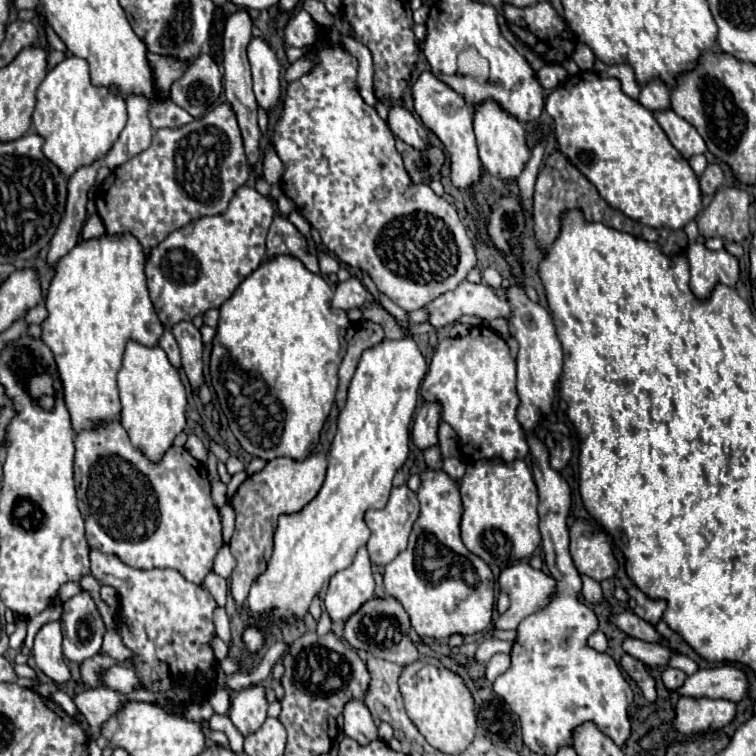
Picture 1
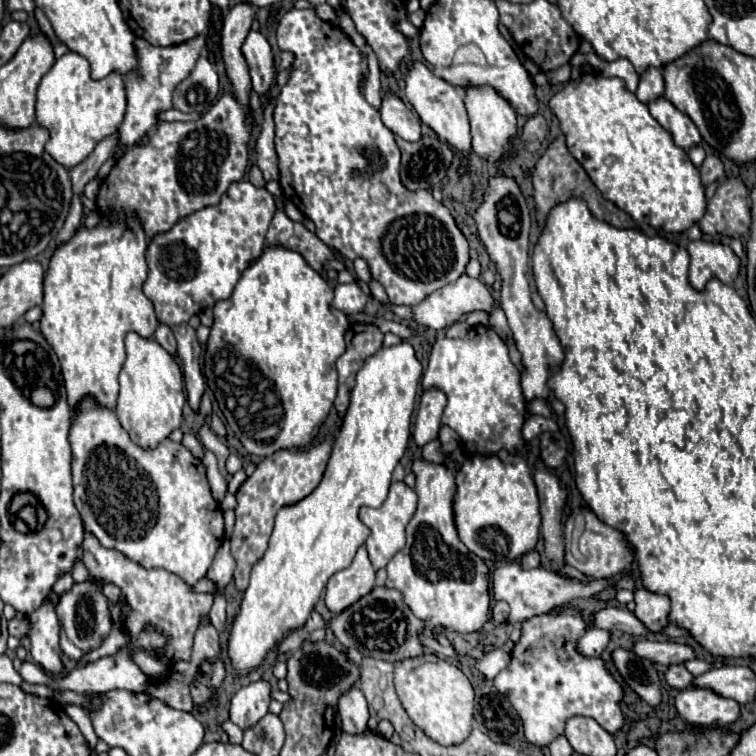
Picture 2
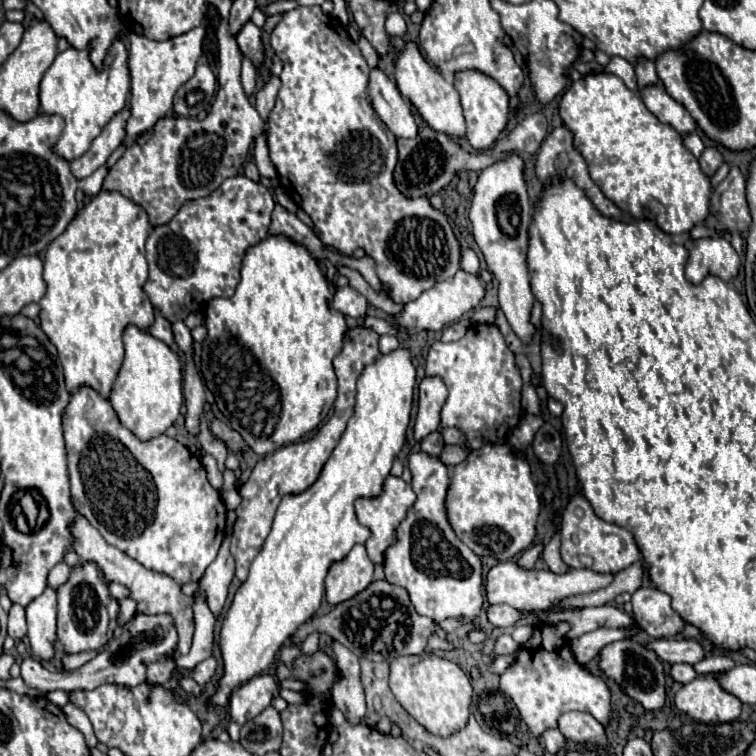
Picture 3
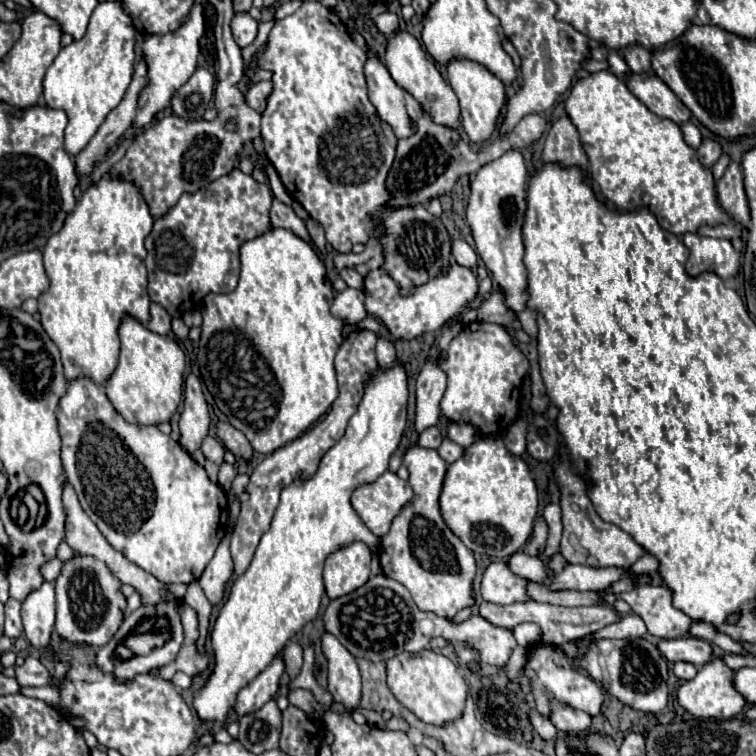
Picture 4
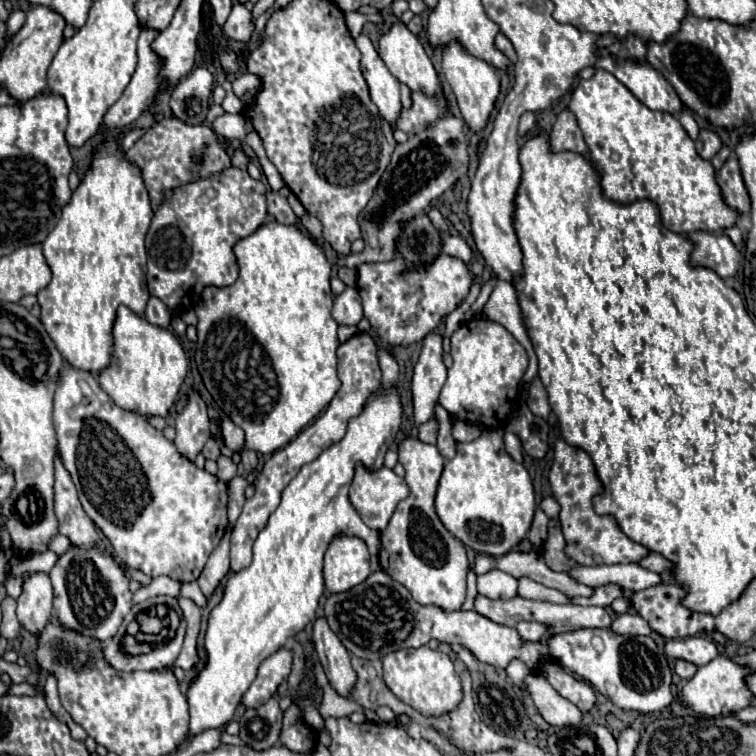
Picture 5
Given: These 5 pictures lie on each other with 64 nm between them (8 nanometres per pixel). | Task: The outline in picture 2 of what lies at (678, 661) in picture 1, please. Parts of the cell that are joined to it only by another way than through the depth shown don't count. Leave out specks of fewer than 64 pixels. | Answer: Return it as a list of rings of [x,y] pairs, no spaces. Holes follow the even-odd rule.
[[[693,659],[686,660],[686,662],[684,662],[684,666],[688,668],[688,672],[690,672],[690,674],[700,676],[700,674],[704,674],[706,670],[710,670],[710,668],[714,668],[714,666],[722,666],[722,664],[720,664],[720,662],[716,662],[716,664],[708,664],[708,662],[704,662],[704,660]]]

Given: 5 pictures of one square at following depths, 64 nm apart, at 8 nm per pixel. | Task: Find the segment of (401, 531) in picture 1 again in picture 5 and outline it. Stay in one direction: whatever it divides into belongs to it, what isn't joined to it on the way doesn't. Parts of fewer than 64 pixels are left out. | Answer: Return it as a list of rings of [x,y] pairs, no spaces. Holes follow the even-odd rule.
[[[386,466],[378,472],[366,472],[356,468],[354,482],[350,486],[350,502],[364,520],[364,524],[376,532],[382,532],[388,526],[398,502],[410,494],[404,478],[398,478]]]

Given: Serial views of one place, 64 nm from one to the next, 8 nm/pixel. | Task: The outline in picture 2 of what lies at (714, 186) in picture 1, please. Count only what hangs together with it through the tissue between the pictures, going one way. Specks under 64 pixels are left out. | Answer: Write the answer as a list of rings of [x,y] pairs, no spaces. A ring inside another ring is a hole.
[[[708,156],[700,168],[700,178],[704,186],[710,186],[712,182],[716,182],[718,178],[724,176],[724,166],[720,162],[718,156]]]

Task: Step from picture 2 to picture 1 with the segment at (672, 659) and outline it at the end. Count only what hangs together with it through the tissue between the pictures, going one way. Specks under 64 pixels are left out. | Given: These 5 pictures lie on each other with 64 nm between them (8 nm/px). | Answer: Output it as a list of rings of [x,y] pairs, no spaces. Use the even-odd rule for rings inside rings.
[[[624,638],[622,648],[626,654],[638,658],[646,666],[664,666],[668,662],[668,658],[674,654],[674,650],[668,646],[648,644],[648,642],[642,642],[636,638]]]

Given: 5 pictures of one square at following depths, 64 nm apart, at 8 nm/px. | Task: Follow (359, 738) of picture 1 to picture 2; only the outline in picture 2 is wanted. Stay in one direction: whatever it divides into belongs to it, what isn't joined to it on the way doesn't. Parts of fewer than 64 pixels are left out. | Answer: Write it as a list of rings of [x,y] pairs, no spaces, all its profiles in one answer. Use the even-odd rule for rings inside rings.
[[[352,688],[348,696],[340,696],[340,716],[342,720],[342,730],[348,734],[364,734],[368,732],[368,704],[364,700],[364,694],[360,688]]]

